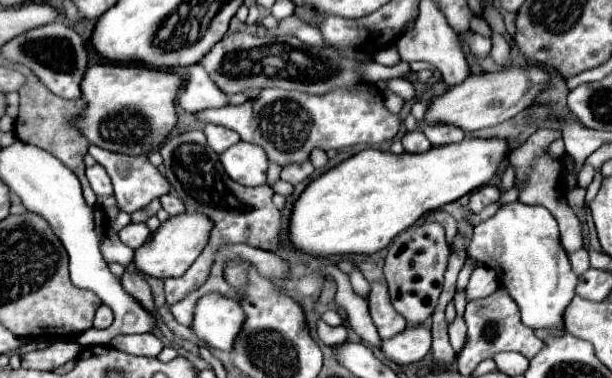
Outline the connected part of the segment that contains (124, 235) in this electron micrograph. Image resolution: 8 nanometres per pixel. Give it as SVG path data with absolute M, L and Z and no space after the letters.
M128 224L126 228L120 230L118 236L126 246L130 246L132 250L138 250L148 240L150 230L146 224Z

